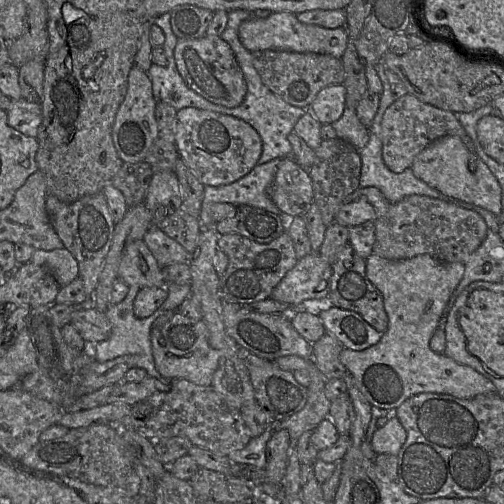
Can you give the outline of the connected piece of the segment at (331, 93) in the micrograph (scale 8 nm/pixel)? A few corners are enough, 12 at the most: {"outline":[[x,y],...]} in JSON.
{"outline":[[343,84],[318,92],[309,110],[332,124],[346,107]]}

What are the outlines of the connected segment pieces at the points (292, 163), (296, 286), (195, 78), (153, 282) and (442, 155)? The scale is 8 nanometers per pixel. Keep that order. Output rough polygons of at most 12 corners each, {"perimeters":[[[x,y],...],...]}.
{"perimeters":[[[281,158],[269,195],[282,213],[314,202],[308,170]],[[311,252],[286,273],[271,298],[296,308],[326,302],[332,266]],[[219,36],[178,40],[177,70],[211,103],[233,108],[247,93]],[[143,240],[130,243],[118,269],[126,285],[166,288]],[[457,136],[411,165],[439,192],[499,216],[501,186]]]}

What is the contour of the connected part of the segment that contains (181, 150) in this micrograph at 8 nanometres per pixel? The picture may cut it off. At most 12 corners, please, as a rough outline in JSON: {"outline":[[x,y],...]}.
{"outline":[[193,107],[176,117],[180,159],[204,185],[258,164],[244,120]]}

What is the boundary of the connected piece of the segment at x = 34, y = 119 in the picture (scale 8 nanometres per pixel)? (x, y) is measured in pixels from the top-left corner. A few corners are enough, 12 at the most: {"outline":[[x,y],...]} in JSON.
{"outline":[[12,100],[7,122],[36,138],[42,122],[41,105]]}

